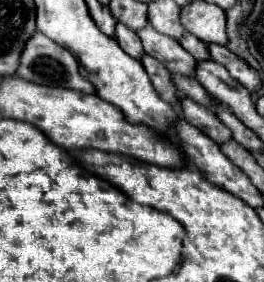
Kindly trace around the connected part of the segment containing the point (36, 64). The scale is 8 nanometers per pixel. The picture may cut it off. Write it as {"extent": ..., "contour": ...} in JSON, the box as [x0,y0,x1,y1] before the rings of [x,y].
{"extent":[18,32,96,94],"contour":[[[36,32],[36,34],[28,40],[28,44],[26,44],[24,52],[22,52],[22,58],[20,58],[18,76],[20,76],[20,78],[26,78],[28,82],[38,82],[38,84],[42,84],[42,86],[58,86],[58,88],[82,90],[84,94],[96,94],[92,82],[88,82],[88,80],[80,74],[80,62],[78,62],[78,58],[76,58],[70,50],[66,50],[66,48],[58,46],[54,40],[46,38],[42,32]]]}

